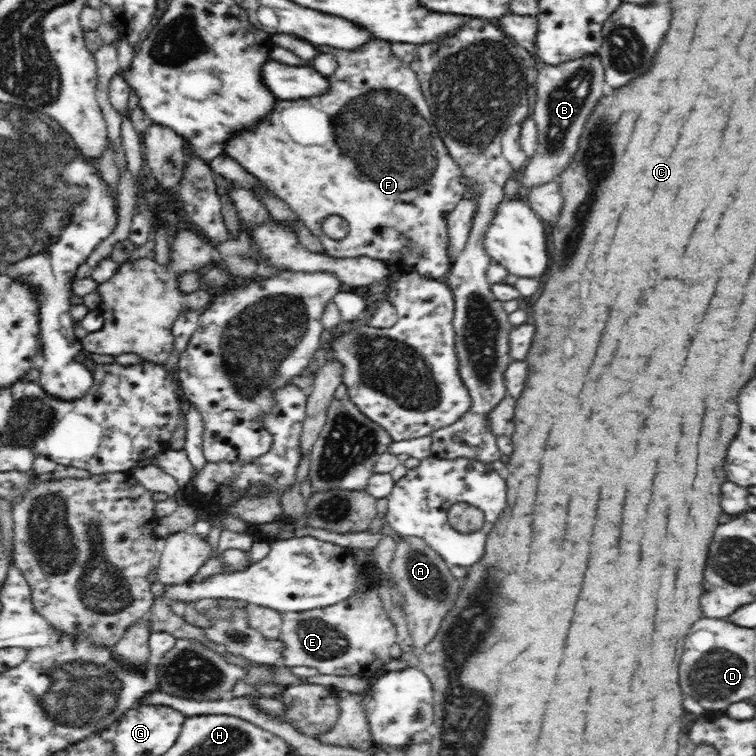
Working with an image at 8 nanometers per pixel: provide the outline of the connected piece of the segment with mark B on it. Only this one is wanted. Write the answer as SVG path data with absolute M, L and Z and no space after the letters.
M588 54L584 57L554 66L541 64L534 72L533 77L536 78L537 93L536 101L534 102L534 112L532 112L531 117L536 122L539 140L536 154L528 158L523 179L519 182L522 196L528 189L552 181L554 176L558 176L568 168L578 150L578 142L584 123L591 115L596 102L604 94L602 92L602 88L604 88L604 65L602 65L599 55Z

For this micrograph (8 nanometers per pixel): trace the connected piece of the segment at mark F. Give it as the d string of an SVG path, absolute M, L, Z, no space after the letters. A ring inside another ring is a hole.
M372 39L363 44L363 47L346 51L344 49L331 49L330 52L338 61L338 68L332 76L328 77L329 87L324 95L316 95L298 100L277 100L276 108L262 118L256 126L242 130L234 134L224 145L223 153L230 156L244 167L244 170L252 173L257 179L260 179L268 189L278 198L284 200L286 204L294 211L299 220L317 236L324 246L324 254L336 259L348 259L356 257L368 257L376 260L384 260L393 267L400 268L402 272L418 273L427 279L443 280L451 267L447 248L448 248L448 223L449 215L458 202L463 197L466 179L460 171L460 165L452 159L450 151L442 142L438 129L432 120L432 114L428 110L426 97L421 91L421 86L417 75L407 66L404 65L392 53L390 41L382 39ZM331 214L337 214L348 222L349 232L340 240L332 240L322 231L322 223Z

